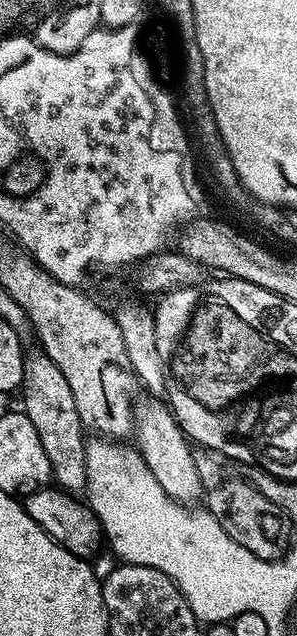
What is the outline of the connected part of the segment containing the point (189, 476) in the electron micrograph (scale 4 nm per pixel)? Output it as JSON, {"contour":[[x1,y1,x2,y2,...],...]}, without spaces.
{"contour":[[150,395,134,402,135,406,135,428,133,430,133,441,139,453,145,459,147,470,161,483,165,495,169,495,174,501,180,501,183,505,192,503,204,496,201,475,197,471,195,453,192,442,183,432,175,414,162,400]]}

